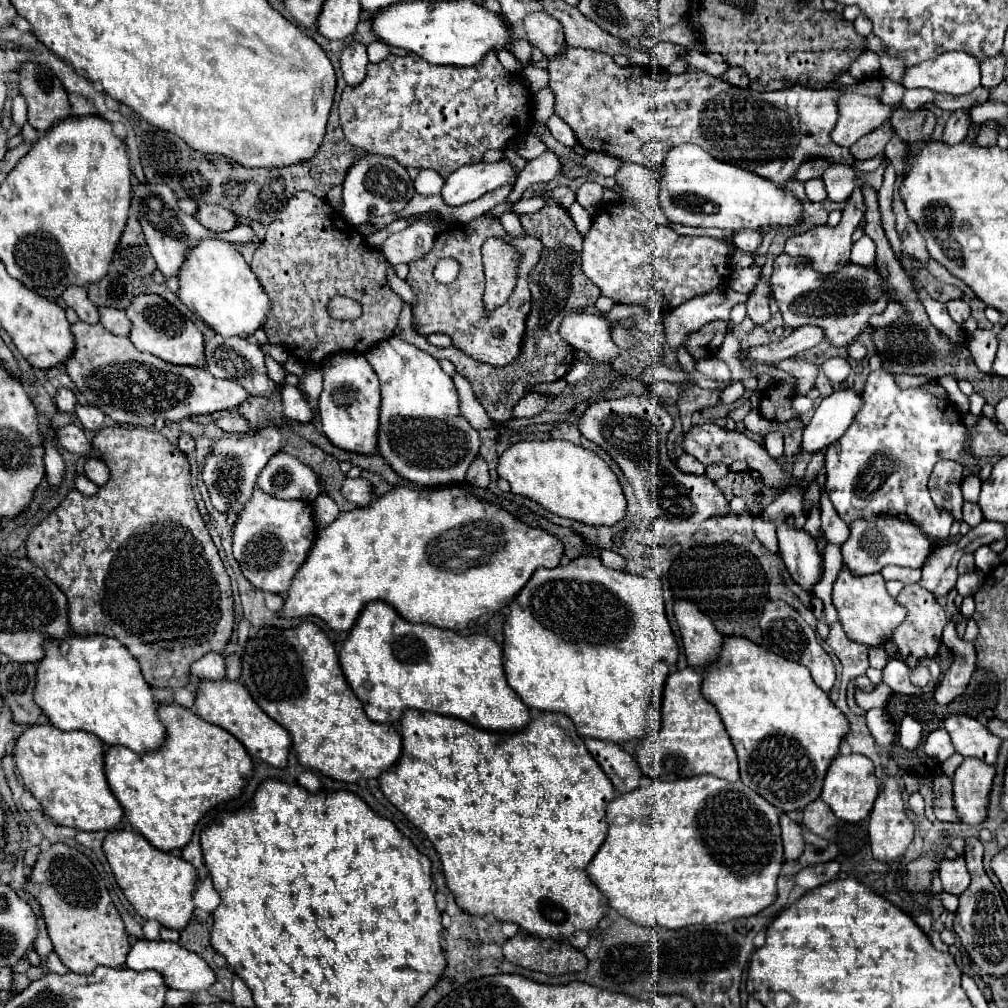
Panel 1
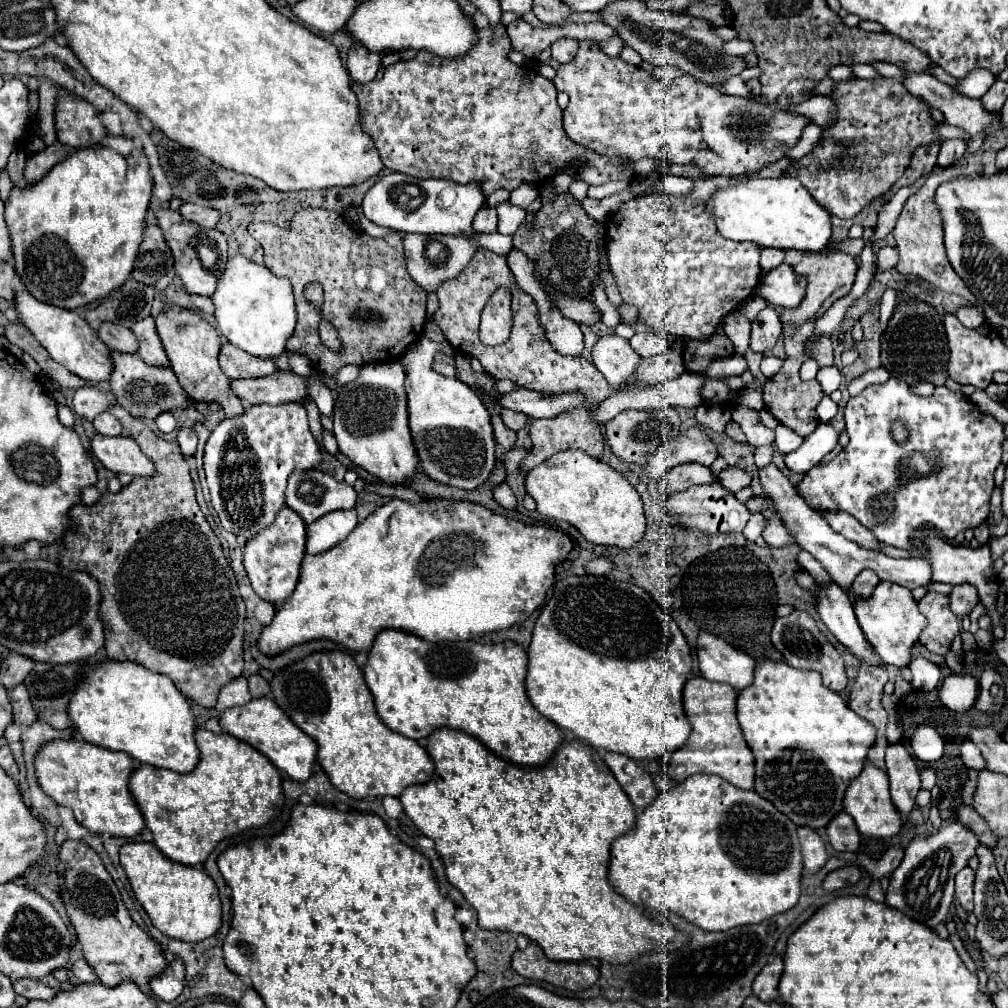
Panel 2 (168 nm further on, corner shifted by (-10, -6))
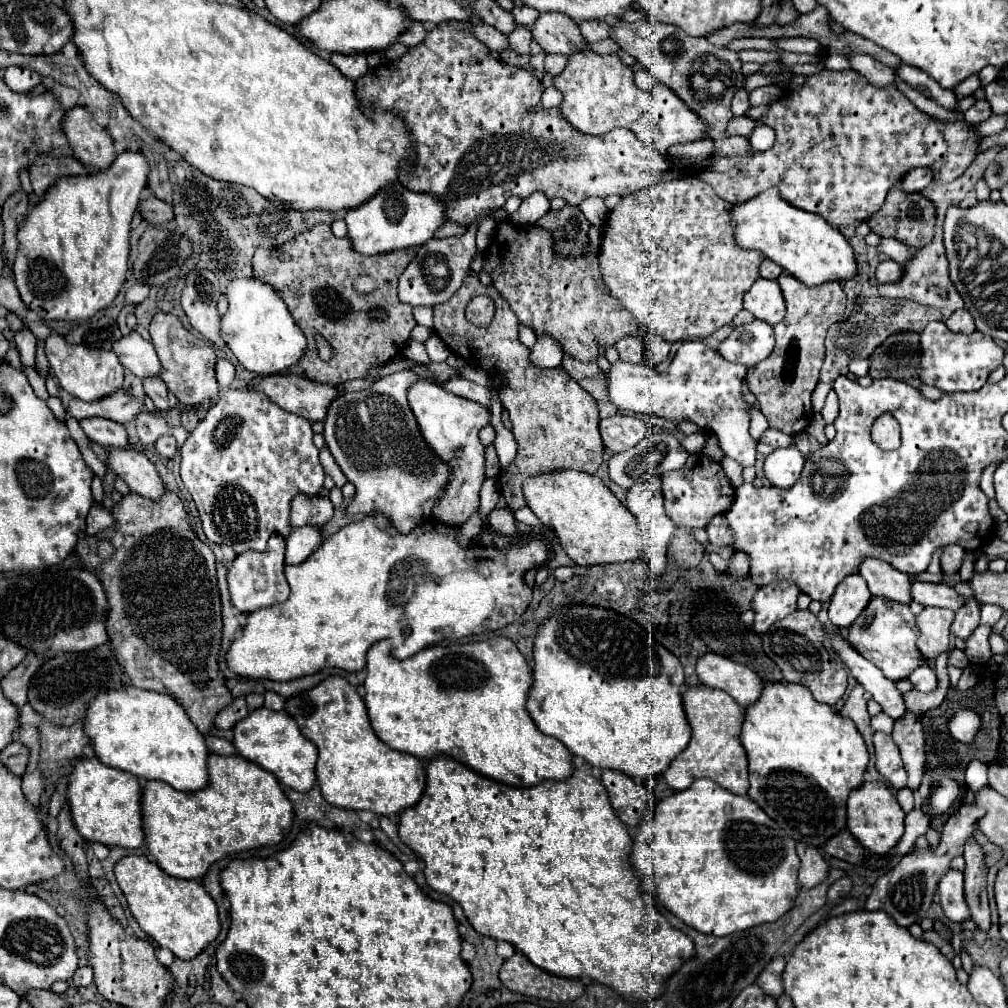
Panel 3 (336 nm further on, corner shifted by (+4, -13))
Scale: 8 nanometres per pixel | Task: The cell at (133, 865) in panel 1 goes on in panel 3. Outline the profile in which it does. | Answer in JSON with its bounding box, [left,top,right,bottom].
[114,855,218,959]

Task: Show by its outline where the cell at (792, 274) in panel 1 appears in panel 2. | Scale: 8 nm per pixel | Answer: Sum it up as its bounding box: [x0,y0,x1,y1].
[758,264,806,308]

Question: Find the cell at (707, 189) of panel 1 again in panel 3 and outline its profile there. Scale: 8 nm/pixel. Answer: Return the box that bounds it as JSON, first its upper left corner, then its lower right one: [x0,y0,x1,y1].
[728,189,856,287]

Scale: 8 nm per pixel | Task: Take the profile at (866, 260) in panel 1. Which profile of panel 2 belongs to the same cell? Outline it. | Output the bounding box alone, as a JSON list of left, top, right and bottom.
[876,246,898,270]

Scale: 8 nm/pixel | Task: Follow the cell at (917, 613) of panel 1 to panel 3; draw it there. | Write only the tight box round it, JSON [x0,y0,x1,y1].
[916,607,954,661]

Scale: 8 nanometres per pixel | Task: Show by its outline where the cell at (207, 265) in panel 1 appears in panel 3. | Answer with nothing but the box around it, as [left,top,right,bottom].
[220,279,306,375]

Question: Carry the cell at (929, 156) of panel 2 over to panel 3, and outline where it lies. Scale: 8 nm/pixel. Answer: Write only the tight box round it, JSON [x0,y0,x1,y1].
[866,181,934,247]

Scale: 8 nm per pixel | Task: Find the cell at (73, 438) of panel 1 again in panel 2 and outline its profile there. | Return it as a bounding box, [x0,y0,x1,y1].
[92,434,156,478]

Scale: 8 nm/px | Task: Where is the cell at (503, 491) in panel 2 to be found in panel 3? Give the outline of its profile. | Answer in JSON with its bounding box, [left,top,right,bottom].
[488,509,516,535]

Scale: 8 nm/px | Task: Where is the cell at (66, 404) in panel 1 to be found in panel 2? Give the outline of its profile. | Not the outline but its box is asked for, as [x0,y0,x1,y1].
[72,386,118,422]

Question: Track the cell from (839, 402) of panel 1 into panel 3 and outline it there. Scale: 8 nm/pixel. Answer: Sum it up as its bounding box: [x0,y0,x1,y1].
[764,449,806,487]

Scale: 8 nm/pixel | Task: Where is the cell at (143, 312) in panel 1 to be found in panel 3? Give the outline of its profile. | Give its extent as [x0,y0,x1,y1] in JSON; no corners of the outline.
[150,313,218,405]

